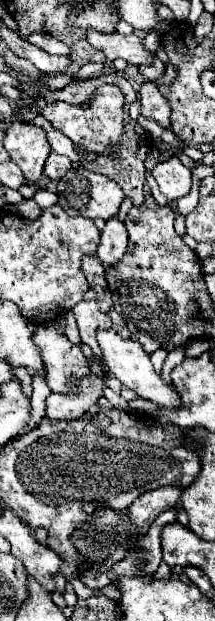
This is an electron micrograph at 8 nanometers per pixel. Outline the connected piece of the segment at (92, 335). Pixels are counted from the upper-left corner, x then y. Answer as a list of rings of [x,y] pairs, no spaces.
[[[82,300],[72,310],[74,310],[76,322],[78,322],[78,330],[80,330],[82,342],[88,344],[92,348],[92,352],[100,358],[100,348],[98,348],[98,342],[96,342],[96,330],[98,328],[110,328],[112,326],[110,316],[100,312],[96,300],[88,300],[88,302]]]

